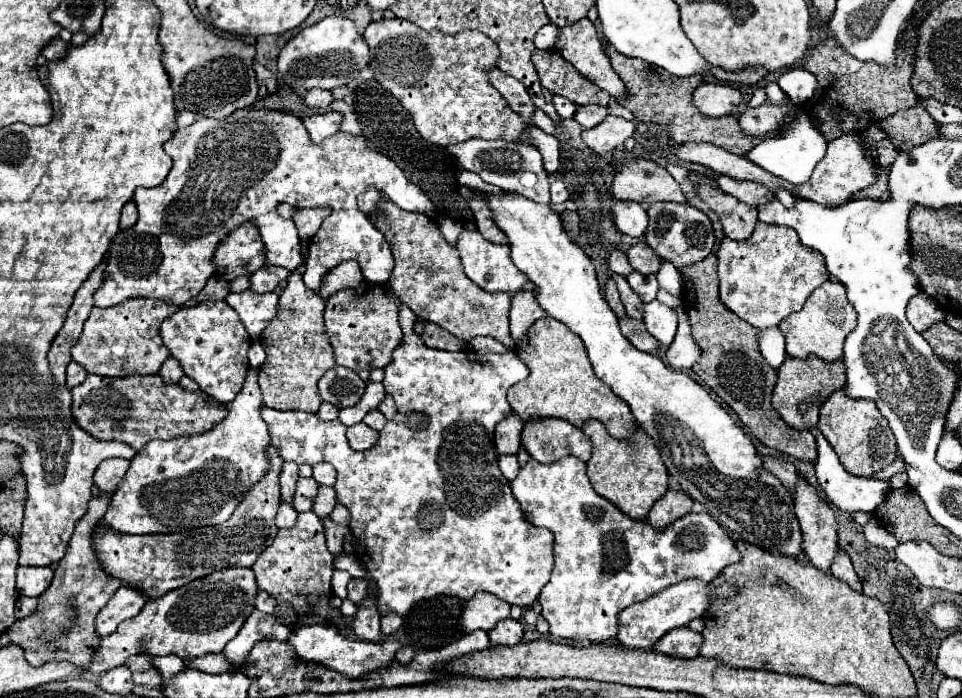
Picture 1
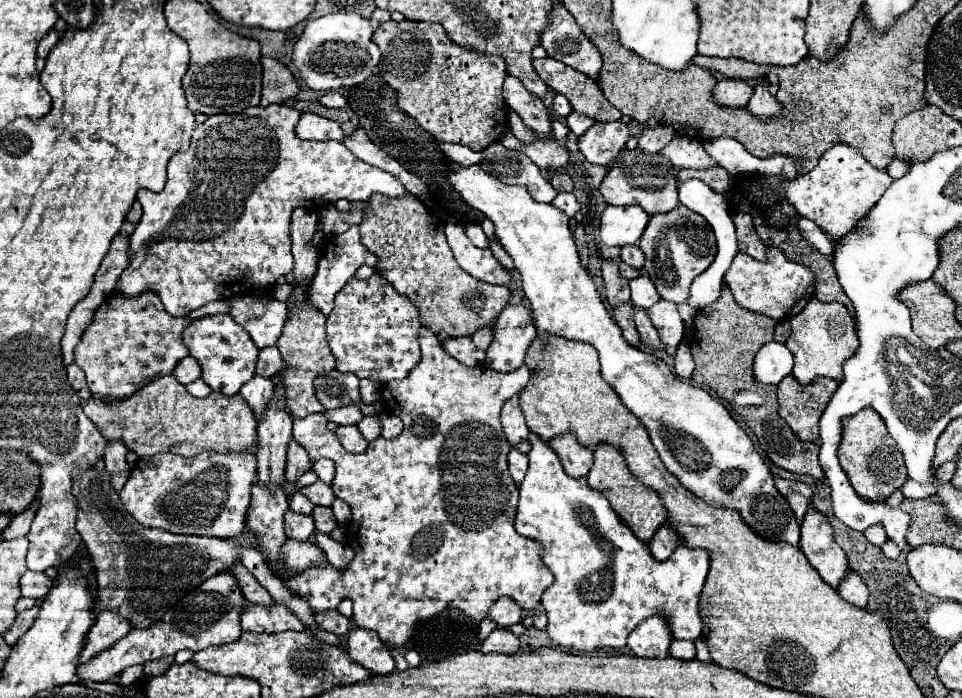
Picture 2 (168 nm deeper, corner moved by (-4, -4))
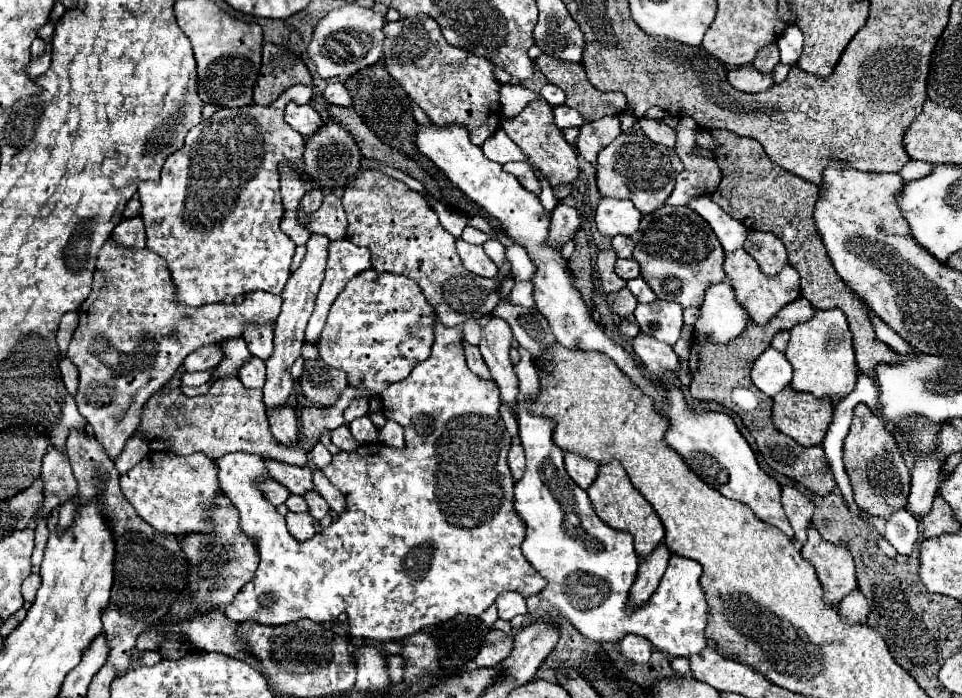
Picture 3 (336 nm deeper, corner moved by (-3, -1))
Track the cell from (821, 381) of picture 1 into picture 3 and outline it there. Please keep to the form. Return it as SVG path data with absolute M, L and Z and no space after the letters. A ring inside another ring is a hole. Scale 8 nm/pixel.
M791 386L781 390L773 398L773 426L791 436L801 446L819 446L825 438L825 428L829 428L829 420L833 420L833 402L829 398L815 398L811 394L795 392Z

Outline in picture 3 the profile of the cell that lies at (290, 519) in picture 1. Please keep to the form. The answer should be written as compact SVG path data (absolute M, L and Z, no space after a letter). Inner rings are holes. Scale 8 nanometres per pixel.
M289 512L287 514L287 528L289 528L289 534L295 536L297 542L305 542L309 538L315 536L315 520L311 514L293 514Z

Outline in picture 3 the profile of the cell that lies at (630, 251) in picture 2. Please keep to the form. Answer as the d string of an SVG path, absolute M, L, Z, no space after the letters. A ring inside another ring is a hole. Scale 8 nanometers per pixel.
M615 236L611 240L611 246L613 246L613 250L617 252L619 258L631 258L631 252L635 248L633 240L631 238L625 238L625 236Z

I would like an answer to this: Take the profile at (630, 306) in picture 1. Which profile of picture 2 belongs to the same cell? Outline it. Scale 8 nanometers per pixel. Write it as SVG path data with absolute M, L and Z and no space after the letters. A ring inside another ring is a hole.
M634 305L634 319L636 319L636 329L638 329L638 333L640 333L642 343L648 345L648 347L664 349L664 345L660 343L660 337L658 337L658 333L656 333L654 325L650 323L646 311L644 311L642 307L638 307L638 305Z

